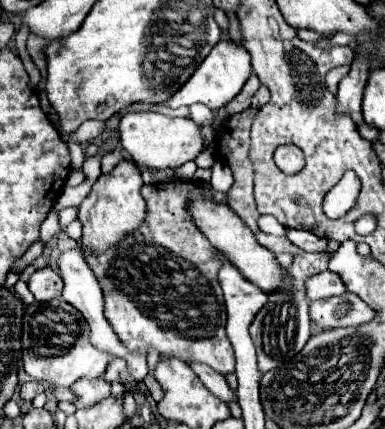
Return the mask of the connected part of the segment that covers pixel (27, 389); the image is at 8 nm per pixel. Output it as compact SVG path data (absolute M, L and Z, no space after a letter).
M25 382L25 384L21 386L21 392L19 392L19 394L21 394L23 400L29 400L29 402L31 402L31 400L33 400L39 392L43 392L43 390L45 390L45 386L43 386L41 382Z

